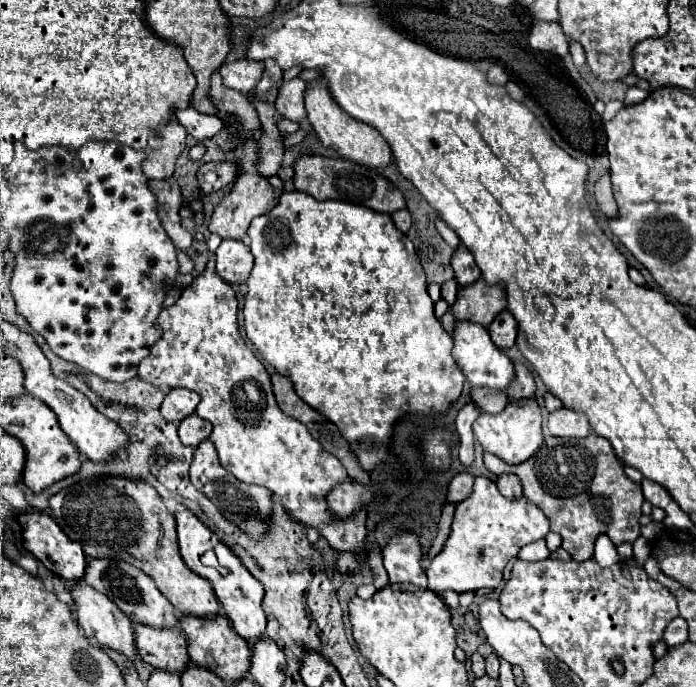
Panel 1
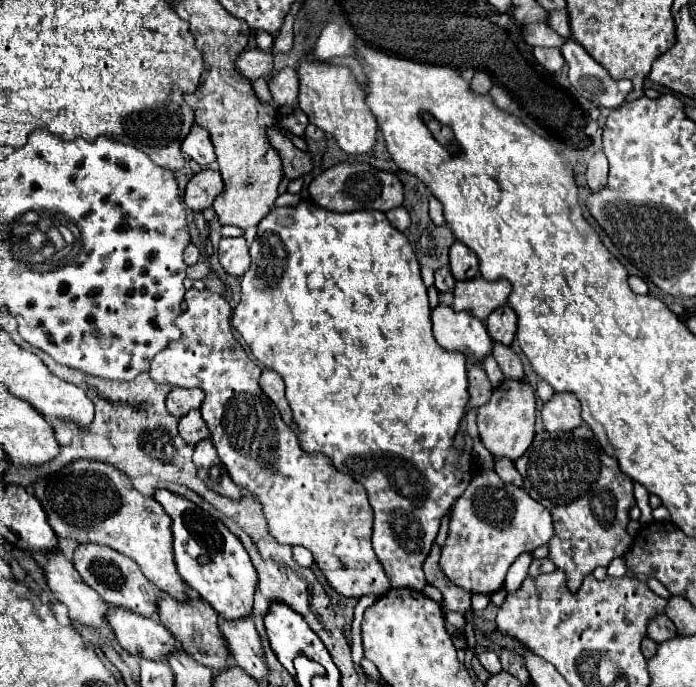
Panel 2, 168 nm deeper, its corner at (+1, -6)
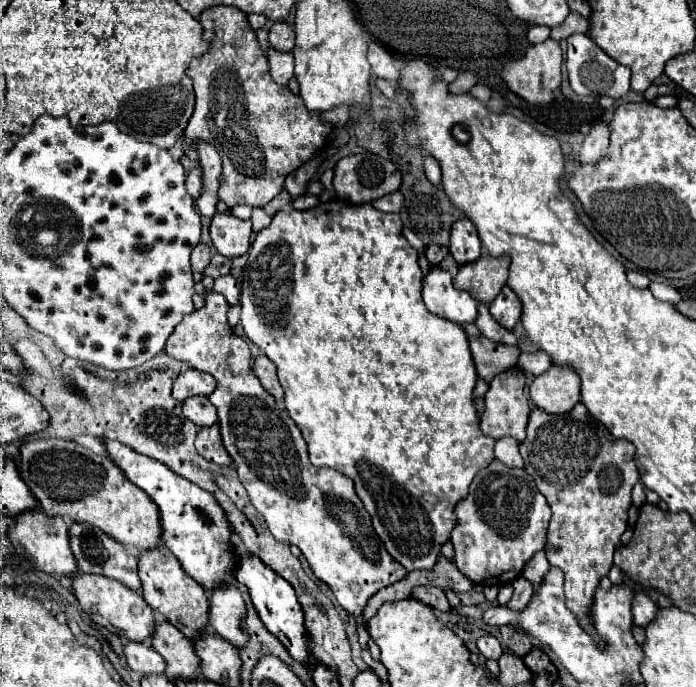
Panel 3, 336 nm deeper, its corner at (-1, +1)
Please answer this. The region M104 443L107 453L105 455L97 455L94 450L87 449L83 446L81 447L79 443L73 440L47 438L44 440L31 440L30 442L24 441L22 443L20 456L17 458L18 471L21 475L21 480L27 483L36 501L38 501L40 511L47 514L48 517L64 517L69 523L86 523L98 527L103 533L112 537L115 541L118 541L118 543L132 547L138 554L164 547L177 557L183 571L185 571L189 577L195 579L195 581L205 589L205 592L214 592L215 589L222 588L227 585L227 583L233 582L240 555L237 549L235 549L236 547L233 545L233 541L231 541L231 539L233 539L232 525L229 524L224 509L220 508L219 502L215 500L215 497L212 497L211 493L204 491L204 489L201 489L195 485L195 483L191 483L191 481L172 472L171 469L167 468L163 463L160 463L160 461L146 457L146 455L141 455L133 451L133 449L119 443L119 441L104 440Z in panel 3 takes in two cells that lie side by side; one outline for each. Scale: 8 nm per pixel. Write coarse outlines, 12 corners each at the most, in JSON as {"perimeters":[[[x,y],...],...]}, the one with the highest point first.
{"perimeters":[[[22,443],[17,466],[48,517],[138,554],[163,547],[159,508],[108,454]],[[119,441],[106,453],[156,503],[162,546],[208,593],[240,555],[215,497]]]}

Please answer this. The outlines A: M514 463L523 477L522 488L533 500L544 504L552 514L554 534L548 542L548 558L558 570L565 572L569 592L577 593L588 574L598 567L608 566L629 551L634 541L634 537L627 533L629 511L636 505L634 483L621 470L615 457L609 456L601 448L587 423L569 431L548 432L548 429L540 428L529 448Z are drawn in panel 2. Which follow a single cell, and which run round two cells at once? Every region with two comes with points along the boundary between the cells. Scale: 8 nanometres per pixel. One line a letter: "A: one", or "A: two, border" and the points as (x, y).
A: one

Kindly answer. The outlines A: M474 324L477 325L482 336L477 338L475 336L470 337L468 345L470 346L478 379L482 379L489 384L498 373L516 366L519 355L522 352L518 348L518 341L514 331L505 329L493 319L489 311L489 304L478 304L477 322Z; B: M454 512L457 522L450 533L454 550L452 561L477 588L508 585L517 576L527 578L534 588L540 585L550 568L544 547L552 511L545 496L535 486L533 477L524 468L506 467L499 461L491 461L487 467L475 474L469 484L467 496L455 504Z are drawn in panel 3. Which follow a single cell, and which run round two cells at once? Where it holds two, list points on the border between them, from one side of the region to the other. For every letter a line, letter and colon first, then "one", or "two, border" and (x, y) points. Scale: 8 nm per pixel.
A: two, border (482, 336), (486, 336), (500, 344), (517, 347)
B: two, border (543, 550), (537, 551), (524, 564), (521, 569), (522, 575)

